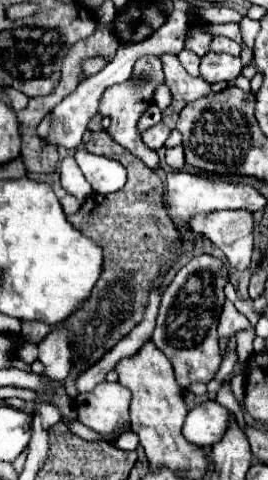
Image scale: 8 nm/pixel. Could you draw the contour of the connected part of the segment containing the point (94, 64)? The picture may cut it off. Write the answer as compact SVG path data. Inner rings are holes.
M97 57L97 59L87 59L87 61L83 63L83 77L89 77L89 75L101 71L103 65L105 65L105 61L103 61L101 57Z

